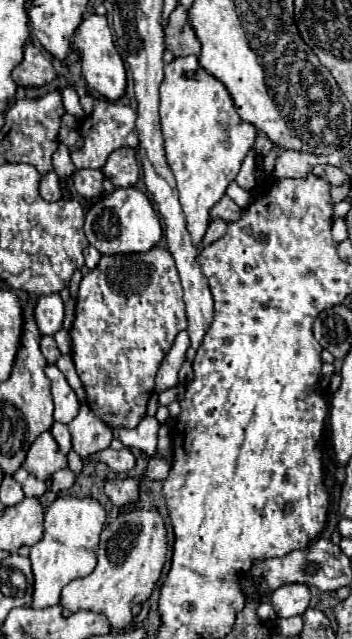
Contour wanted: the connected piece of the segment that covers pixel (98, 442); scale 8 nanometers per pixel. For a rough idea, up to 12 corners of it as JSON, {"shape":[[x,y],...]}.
{"shape":[[87,404],[69,424],[73,450],[83,462],[109,448],[111,426]]}

